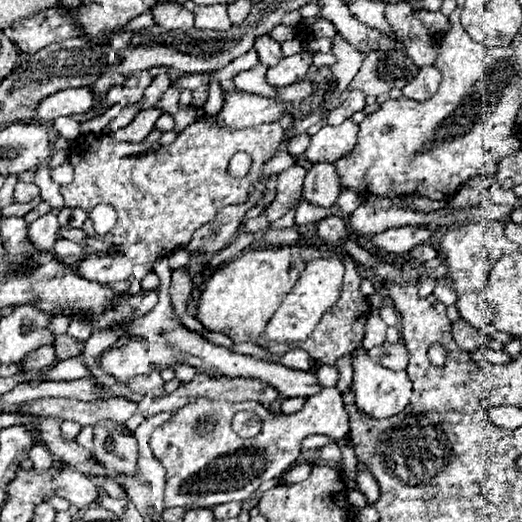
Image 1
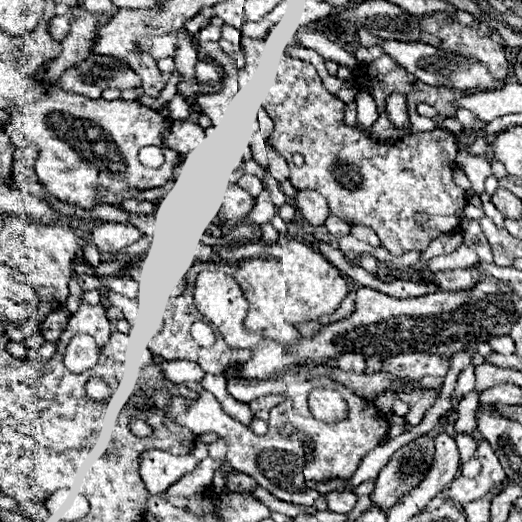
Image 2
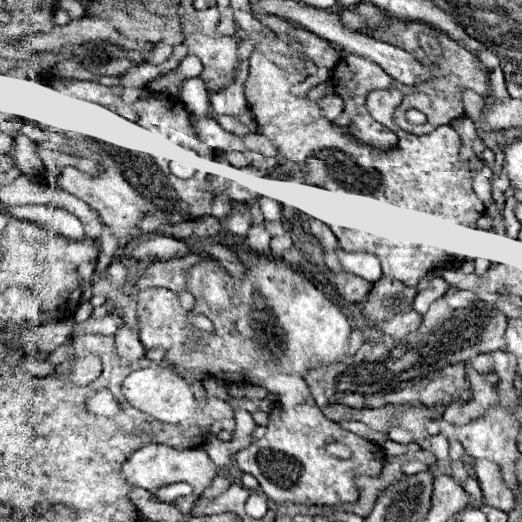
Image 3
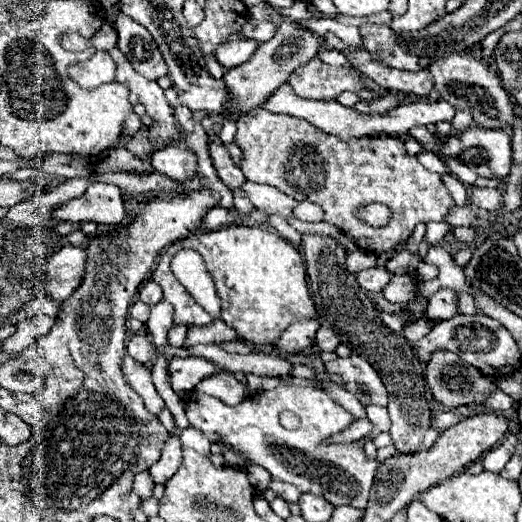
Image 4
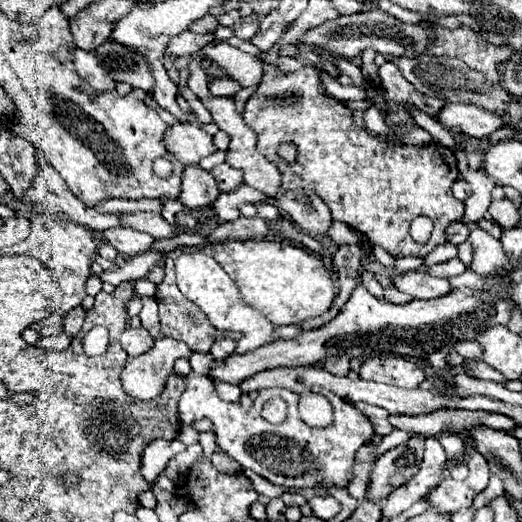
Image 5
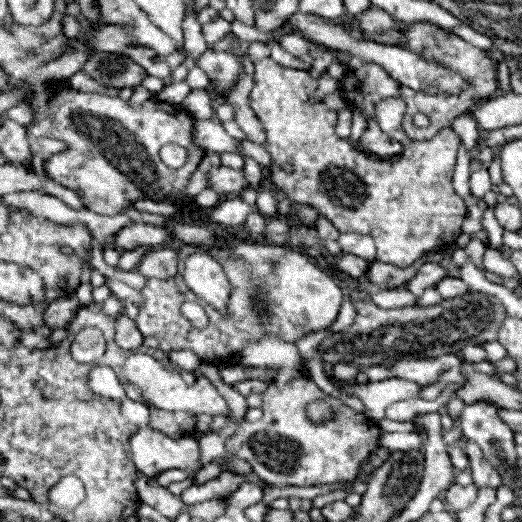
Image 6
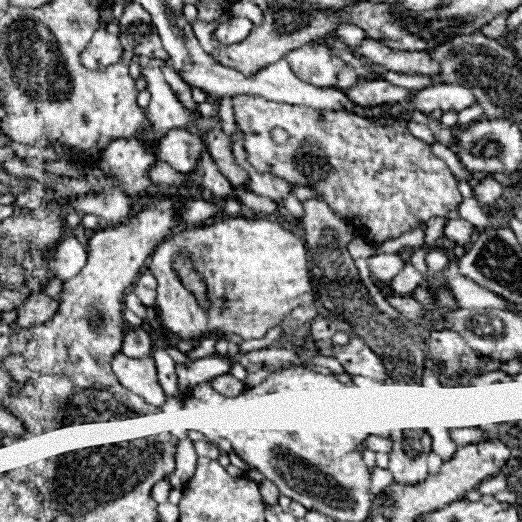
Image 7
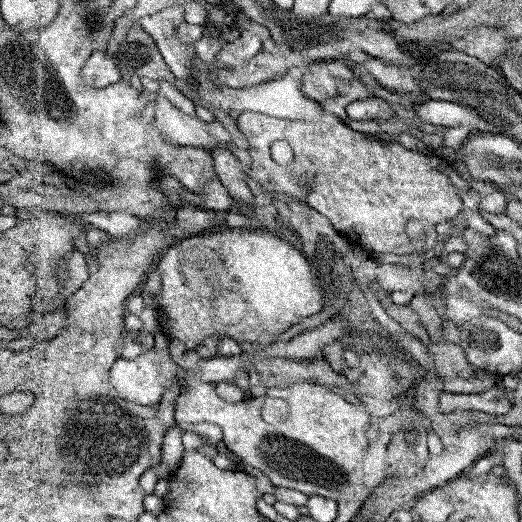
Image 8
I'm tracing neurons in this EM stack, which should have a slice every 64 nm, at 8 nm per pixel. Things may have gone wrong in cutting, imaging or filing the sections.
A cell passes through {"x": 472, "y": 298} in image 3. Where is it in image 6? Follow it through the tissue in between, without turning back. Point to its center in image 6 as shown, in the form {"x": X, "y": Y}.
{"x": 450, "y": 287}

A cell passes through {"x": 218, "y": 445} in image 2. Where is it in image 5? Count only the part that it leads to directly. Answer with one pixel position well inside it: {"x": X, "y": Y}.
{"x": 208, "y": 440}

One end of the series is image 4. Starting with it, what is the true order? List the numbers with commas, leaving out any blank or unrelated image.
4, 7, 8, 1, 5, 2, 6, 3

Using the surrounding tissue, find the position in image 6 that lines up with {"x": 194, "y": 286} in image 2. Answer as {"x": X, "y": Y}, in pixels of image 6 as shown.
{"x": 179, "y": 265}

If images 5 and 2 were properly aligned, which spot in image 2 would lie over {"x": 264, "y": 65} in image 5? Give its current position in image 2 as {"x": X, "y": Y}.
{"x": 249, "y": 43}

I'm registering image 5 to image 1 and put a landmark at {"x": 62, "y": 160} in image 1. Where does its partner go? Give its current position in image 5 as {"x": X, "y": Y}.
{"x": 463, "y": 175}

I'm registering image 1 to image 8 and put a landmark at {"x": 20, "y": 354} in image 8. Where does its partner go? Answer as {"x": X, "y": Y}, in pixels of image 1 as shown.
{"x": 502, "y": 367}

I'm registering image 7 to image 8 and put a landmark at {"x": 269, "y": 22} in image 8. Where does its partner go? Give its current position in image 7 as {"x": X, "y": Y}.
{"x": 262, "y": 3}

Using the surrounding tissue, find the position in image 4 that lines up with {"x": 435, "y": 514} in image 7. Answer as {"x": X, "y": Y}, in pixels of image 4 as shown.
{"x": 435, "y": 491}

